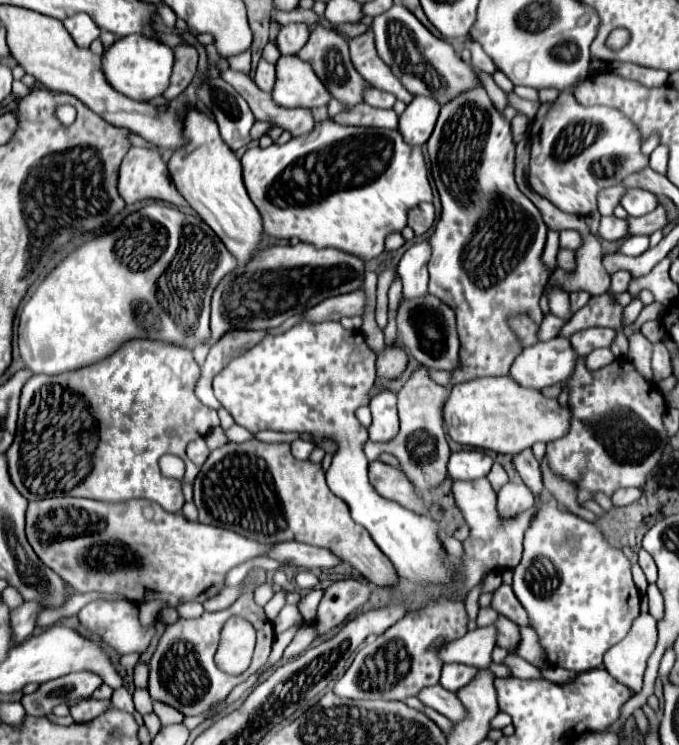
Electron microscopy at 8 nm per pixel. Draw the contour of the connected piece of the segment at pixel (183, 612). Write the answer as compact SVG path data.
M188 602L180 605L177 611L181 618L197 618L204 613L204 607L200 603Z

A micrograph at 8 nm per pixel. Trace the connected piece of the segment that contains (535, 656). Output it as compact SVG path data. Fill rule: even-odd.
M521 627L521 641L517 647L517 655L539 669L547 667L547 657L543 657L543 647L539 645L539 637L535 637L535 631L529 627Z

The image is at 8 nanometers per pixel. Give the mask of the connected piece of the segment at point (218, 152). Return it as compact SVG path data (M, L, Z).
M193 105L185 111L183 133L187 133L187 149L179 149L179 153L173 153L167 163L171 179L181 195L187 199L187 203L221 237L223 245L231 251L237 263L245 265L259 249L263 225L257 207L249 201L249 195L245 191L241 161L221 139L215 121L197 111L197 107Z

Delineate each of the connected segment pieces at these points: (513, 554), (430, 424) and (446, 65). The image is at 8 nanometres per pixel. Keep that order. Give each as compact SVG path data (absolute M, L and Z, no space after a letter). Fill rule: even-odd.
M485 477L479 481L453 481L451 489L453 489L457 507L461 509L467 525L471 527L469 537L463 541L463 547L465 547L463 581L457 587L457 591L453 593L453 599L463 599L467 595L467 591L479 583L483 571L513 569L519 563L521 551L523 551L523 533L525 533L527 525L531 523L535 509L529 509L515 519L507 519L507 521L501 519L497 515L497 493L491 489L491 485Z
M419 365L411 377L407 379L407 383L403 385L403 389L399 391L399 419L401 419L401 431L395 437L395 441L389 443L371 443L367 441L365 445L365 455L381 455L381 453L391 453L399 459L399 465L405 473L405 477L411 481L411 485L415 485L415 491L423 497L429 497L431 491L435 487L439 487L441 481L445 481L447 477L447 461L449 461L449 443L445 437L445 429L443 429L443 417L441 417L441 409L443 403L449 395L449 389L435 383L431 379L431 369L427 369L425 365Z
M393 5L387 13L377 15L373 21L373 33L375 33L375 43L377 43L377 53L379 57L391 67L393 75L405 85L405 89L413 95L425 95L425 97L433 97L435 101L439 101L441 105L445 105L447 101L451 101L451 97L457 97L459 93L463 93L463 89L473 89L479 83L479 77L475 73L475 69L471 65L467 65L459 55L455 55L451 43L447 43L445 39L435 37L433 33L429 33L421 21L407 11L401 5Z

